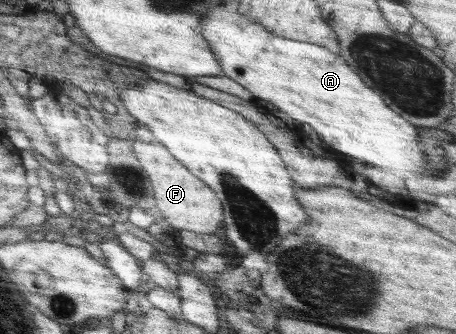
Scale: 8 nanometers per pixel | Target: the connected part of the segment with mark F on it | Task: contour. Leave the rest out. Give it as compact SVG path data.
M135 139L131 144L131 147L133 148L133 152L135 153L139 164L142 165L142 167L144 167L143 170L148 173L147 177L150 177L149 185L153 188L153 199L151 203L162 211L165 220L168 221L173 228L179 231L186 229L186 231L194 231L198 234L213 234L223 222L222 205L220 205L220 201L216 199L214 191L212 191L210 187L206 187L200 179L196 179L182 163L178 163L178 161L168 153L168 149L166 149L164 145L156 143L156 141L144 143L142 140L138 141L138 139Z

